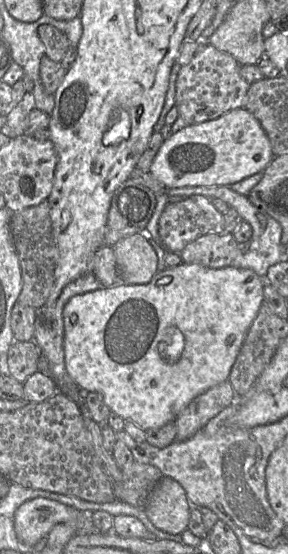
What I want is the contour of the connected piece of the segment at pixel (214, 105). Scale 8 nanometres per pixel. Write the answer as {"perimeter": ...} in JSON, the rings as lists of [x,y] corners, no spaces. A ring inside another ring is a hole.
{"perimeter":[[[203,41],[192,60],[181,66],[176,81],[175,105],[188,125],[215,119],[226,112],[244,107],[250,83],[240,74],[241,65],[230,54]]]}

